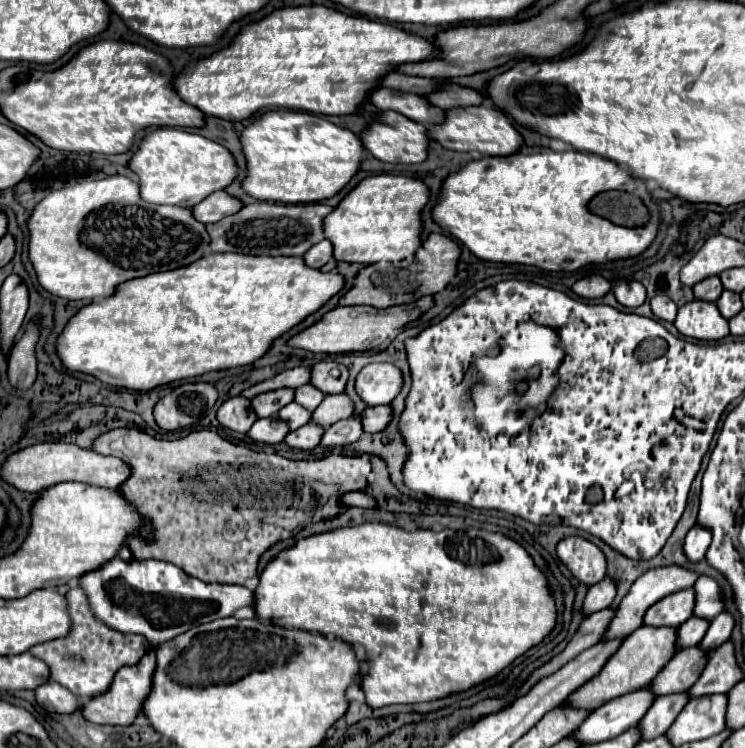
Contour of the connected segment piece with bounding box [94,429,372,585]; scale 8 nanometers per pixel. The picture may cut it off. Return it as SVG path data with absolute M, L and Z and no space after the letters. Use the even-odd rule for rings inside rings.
M112 429L96 439L94 451L112 455L132 467L130 479L120 485L124 497L152 521L156 539L146 543L138 537L130 539L130 551L138 561L168 561L190 577L212 583L238 583L258 575L258 563L274 543L286 541L300 533L308 523L328 521L342 513L342 495L368 487L372 465L368 455L326 455L322 459L292 461L280 455L266 455L242 445L234 445L214 431L194 431L174 441L154 439L138 429Z

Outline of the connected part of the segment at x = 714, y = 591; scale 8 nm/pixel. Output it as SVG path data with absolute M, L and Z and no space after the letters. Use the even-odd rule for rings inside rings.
M702 575L696 581L694 589L696 589L696 607L694 607L696 617L714 619L718 613L724 611L724 593L716 579Z

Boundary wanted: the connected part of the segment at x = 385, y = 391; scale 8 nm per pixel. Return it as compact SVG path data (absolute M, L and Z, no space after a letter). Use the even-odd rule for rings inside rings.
M370 363L356 379L358 395L372 407L392 403L398 397L402 385L402 371L392 363Z

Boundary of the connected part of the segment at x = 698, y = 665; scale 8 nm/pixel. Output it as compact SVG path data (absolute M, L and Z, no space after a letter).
M700 645L680 649L674 659L650 683L652 691L656 695L688 691L690 685L694 685L694 681L700 677L702 669L706 667L706 661L708 651L704 651Z

